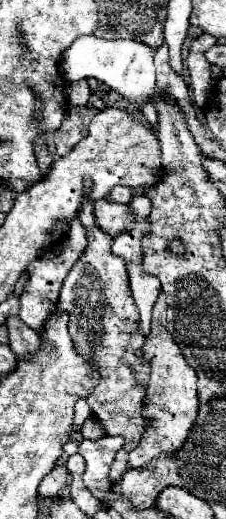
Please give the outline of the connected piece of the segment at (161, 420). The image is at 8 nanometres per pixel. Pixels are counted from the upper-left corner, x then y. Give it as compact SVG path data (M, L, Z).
M165 294L159 296L155 308L153 308L153 322L151 322L151 334L153 338L153 350L151 350L151 374L147 384L147 396L143 402L143 416L147 418L147 430L141 436L139 446L133 450L133 468L145 466L151 460L161 458L163 454L175 456L179 450L183 450L183 444L187 442L195 418L199 414L199 398L197 398L197 374L195 370L185 362L179 346L175 344L173 336L165 330Z

